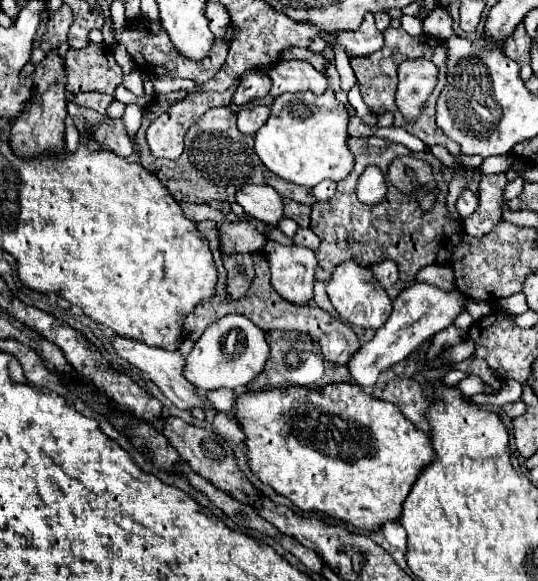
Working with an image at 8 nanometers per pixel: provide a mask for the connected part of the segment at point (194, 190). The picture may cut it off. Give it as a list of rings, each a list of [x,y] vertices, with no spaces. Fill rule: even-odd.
[[[160,96],[144,108],[142,126],[136,132],[136,142],[140,146],[140,164],[144,168],[148,168],[150,172],[154,172],[160,178],[160,182],[170,188],[170,194],[178,202],[190,202],[190,204],[202,204],[202,202],[212,202],[212,200],[232,202],[236,192],[242,190],[244,186],[250,186],[250,184],[268,184],[268,186],[276,188],[282,196],[290,196],[292,200],[296,200],[300,204],[314,206],[316,202],[320,202],[318,198],[314,198],[310,188],[298,188],[296,184],[290,184],[288,180],[282,180],[280,176],[274,176],[266,170],[262,160],[258,160],[258,156],[254,154],[254,148],[252,148],[254,138],[248,134],[242,134],[236,128],[236,114],[232,112],[232,108],[228,108],[228,106],[210,108],[210,112],[206,112],[188,130],[186,148],[184,148],[182,156],[174,162],[160,160],[160,158],[152,156],[152,152],[146,144],[148,108],[160,108]],[[234,150],[240,150],[240,158],[236,158],[236,162],[234,162]],[[234,184],[238,184],[238,186],[234,186]]]

